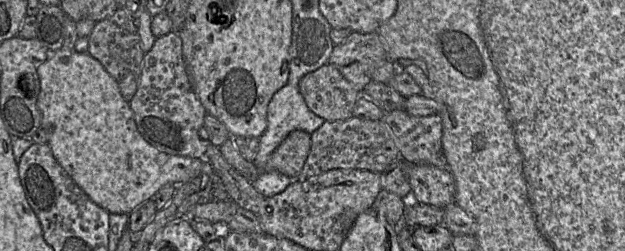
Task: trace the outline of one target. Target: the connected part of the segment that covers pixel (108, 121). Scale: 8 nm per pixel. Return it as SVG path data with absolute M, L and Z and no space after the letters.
M61 47L50 53L49 58L38 67L37 73L40 80L37 98L37 107L41 112L40 127L48 132L47 144L53 156L86 195L109 214L129 215L143 202L152 199L163 186L182 184L201 174L205 158L166 153L144 139L117 81L89 53Z

